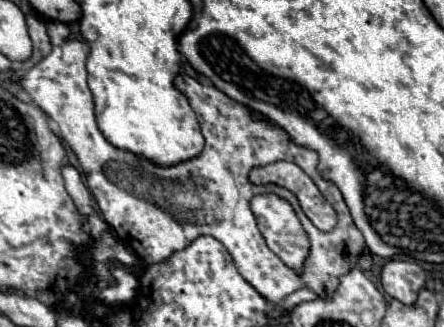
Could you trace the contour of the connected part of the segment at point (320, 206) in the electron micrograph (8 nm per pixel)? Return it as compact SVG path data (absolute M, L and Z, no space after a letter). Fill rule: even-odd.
M275 162L269 166L253 168L249 174L249 180L253 184L279 184L287 190L291 190L307 218L319 228L319 230L331 230L337 224L337 214L331 208L331 204L323 198L319 188L313 184L313 180L293 162Z

